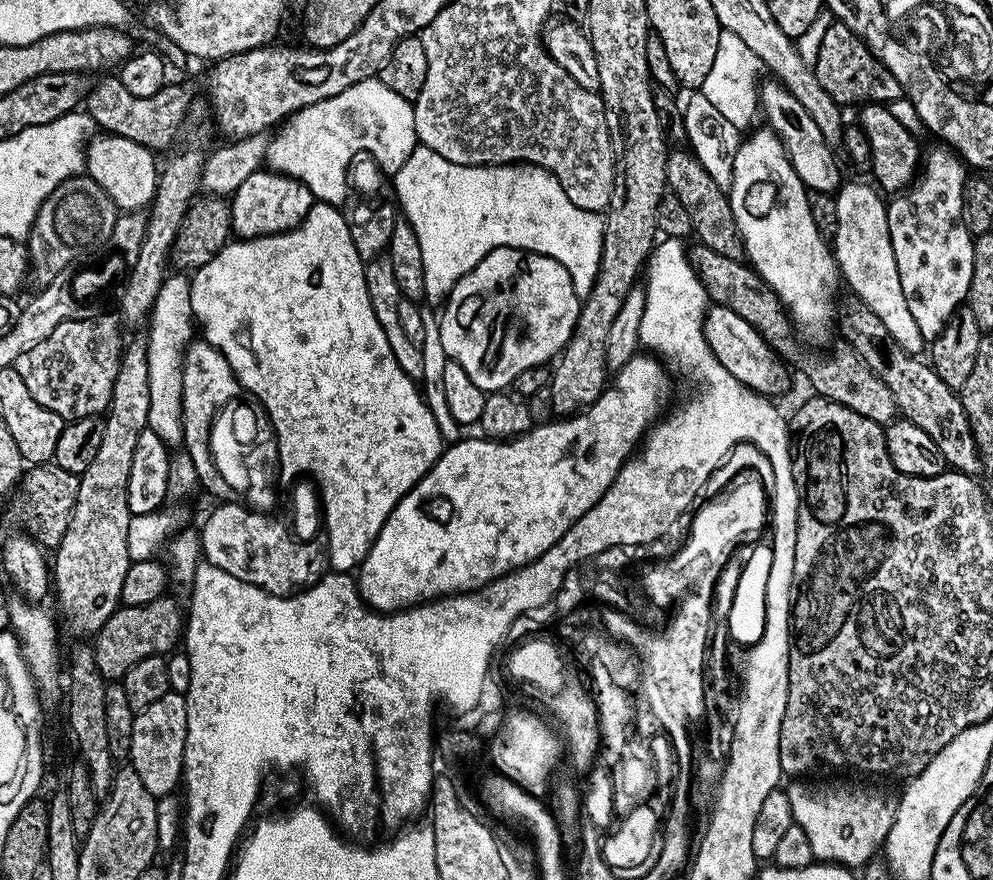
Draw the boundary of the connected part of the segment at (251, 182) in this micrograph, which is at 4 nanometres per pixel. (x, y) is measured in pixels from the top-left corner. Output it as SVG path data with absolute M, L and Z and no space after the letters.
M259 170L254 172L230 197L232 205L232 231L241 240L259 236L273 236L296 228L310 214L314 203L312 192L294 178L281 172Z

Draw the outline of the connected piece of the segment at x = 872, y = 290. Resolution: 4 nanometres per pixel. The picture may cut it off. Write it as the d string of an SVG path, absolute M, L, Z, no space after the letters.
M871 183L847 184L835 193L838 230L834 237L834 255L843 283L847 287L849 284L856 291L853 292L855 299L861 300L870 310L874 310L874 314L878 314L878 318L882 318L882 326L890 330L890 336L899 346L909 354L920 354L923 348L925 351L926 342L922 338L922 330L918 330L914 323L902 294L898 262L894 262L894 246L890 246L885 197Z

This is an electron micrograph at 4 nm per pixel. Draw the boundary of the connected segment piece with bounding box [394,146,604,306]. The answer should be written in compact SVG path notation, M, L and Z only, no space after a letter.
M418 146L410 158L406 158L402 170L394 173L394 180L394 196L402 209L403 219L410 222L414 234L418 234L418 246L422 246L422 266L426 266L424 300L436 304L432 306L443 305L453 286L495 248L524 248L562 262L581 298L588 296L595 286L602 254L604 216L574 206L574 202L566 198L566 190L553 172L527 162L459 164L442 158L442 154L434 150Z

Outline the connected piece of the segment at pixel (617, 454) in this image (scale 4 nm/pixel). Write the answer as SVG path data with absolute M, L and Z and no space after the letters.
M638 354L630 362L626 362L626 366L622 366L620 372L615 373L610 386L605 387L602 395L592 404L587 405L579 414L573 414L567 418L556 418L546 424L537 424L525 436L518 436L515 440L489 440L487 438L467 440L467 438L461 438L449 443L441 451L435 466L401 498L398 506L394 506L390 518L386 518L378 538L370 546L368 556L360 563L358 587L360 597L363 598L365 604L385 614L402 612L405 608L415 608L417 604L431 602L445 596L475 592L477 588L485 588L490 582L494 582L511 572L517 572L522 566L542 558L542 554L546 554L546 550L550 550L550 546L554 546L554 542L558 542L558 538L562 538L562 534L566 534L566 530L570 530L570 526L574 526L574 522L578 522L578 518L582 518L582 514L589 512L600 501L602 494L606 494L606 490L610 490L618 470L624 465L624 461L636 451L648 429L657 423L658 417L661 415L660 403L668 396L667 375L669 376L669 373L666 371L665 365L655 355Z

